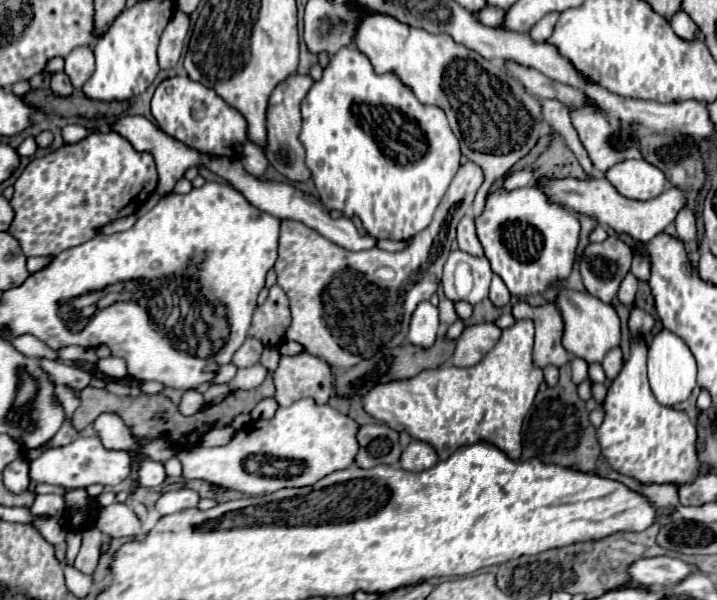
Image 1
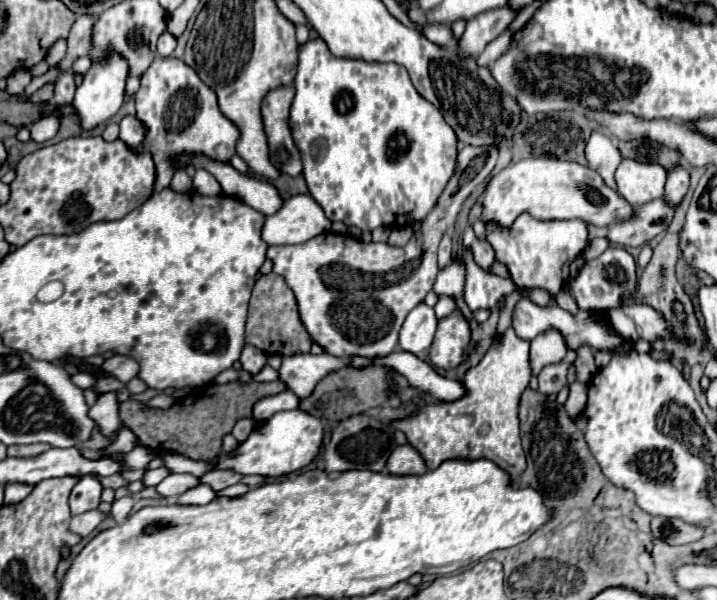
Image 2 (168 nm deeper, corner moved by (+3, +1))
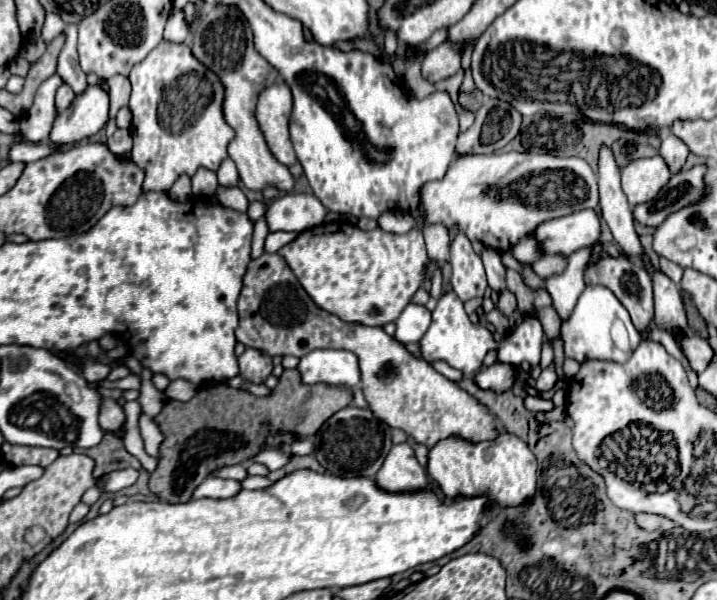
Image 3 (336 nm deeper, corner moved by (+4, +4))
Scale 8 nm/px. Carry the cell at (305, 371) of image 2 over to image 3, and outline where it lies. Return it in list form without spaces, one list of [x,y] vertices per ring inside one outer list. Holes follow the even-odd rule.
[[[323,349],[311,351],[301,357],[297,371],[301,373],[303,383],[331,383],[331,385],[347,385],[355,387],[361,379],[357,355],[351,351]]]

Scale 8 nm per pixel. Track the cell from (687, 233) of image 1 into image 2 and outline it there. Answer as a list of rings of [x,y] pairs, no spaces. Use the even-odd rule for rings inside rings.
[[[676,164],[672,170],[668,170],[668,182],[666,182],[666,202],[670,206],[678,206],[688,192],[690,186],[690,172],[684,164]]]

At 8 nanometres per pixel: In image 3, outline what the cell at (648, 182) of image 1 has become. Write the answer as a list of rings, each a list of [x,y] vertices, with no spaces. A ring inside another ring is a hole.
[[[659,155],[635,159],[621,169],[621,187],[633,207],[651,201],[669,179],[671,173]]]

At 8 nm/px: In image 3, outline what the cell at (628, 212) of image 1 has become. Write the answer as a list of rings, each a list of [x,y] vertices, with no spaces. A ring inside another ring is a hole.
[[[493,153],[493,155],[455,155],[451,163],[451,171],[447,171],[445,179],[427,183],[423,187],[423,199],[419,207],[425,211],[427,223],[443,223],[445,227],[459,225],[469,239],[483,241],[485,247],[507,251],[519,239],[531,235],[535,227],[543,221],[571,215],[583,209],[597,209],[599,207],[599,187],[597,175],[589,167],[589,163],[581,157],[555,157],[555,155],[533,155],[533,153]]]

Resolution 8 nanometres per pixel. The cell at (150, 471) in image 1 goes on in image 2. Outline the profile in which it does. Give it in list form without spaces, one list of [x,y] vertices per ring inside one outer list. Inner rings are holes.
[[[104,392],[98,396],[98,402],[90,408],[90,418],[102,428],[106,436],[116,434],[122,428],[120,416],[118,416],[118,400],[116,392]]]

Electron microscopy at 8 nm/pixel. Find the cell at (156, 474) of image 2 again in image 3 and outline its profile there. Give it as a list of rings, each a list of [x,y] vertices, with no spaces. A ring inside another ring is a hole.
[[[123,469],[123,471],[113,471],[105,477],[101,477],[101,491],[121,491],[125,487],[131,487],[135,481],[139,479],[139,471],[137,469]]]

